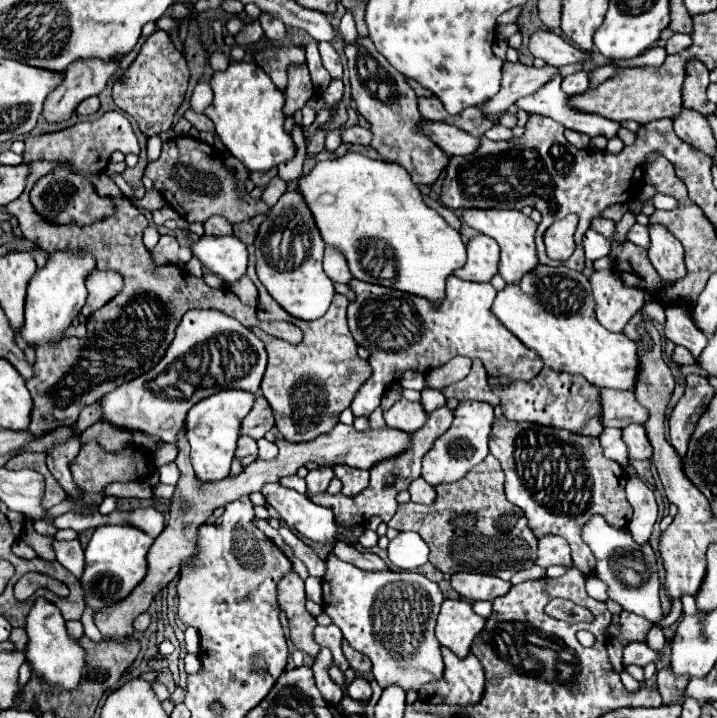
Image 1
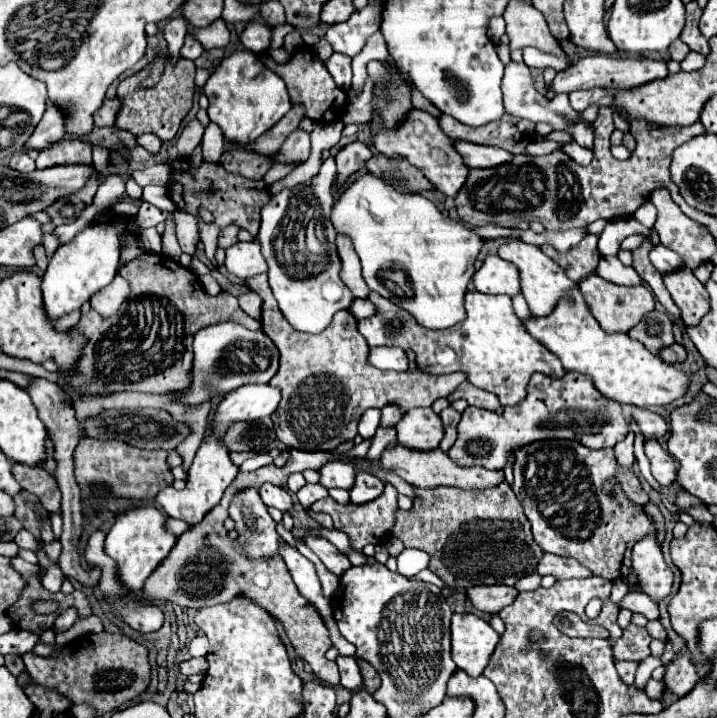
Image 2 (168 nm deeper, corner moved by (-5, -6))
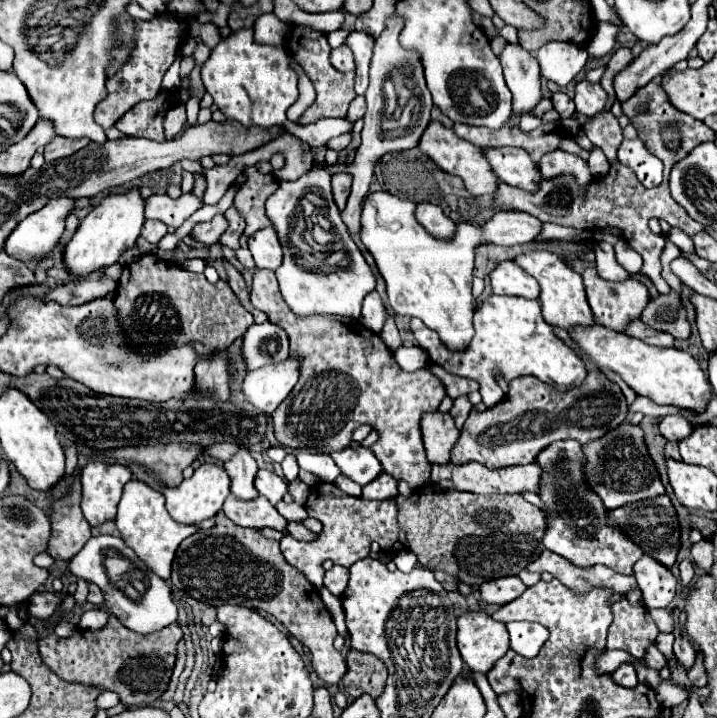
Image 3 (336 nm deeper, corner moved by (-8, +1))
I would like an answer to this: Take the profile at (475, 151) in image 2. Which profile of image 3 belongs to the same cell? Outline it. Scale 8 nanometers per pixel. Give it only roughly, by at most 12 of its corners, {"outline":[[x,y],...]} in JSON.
{"outline":[[483,151],[503,183],[535,193],[543,181],[527,151]]}

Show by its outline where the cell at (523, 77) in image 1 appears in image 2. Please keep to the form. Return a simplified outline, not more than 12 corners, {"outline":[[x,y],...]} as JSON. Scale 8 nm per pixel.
{"outline":[[594,54],[544,92],[634,88],[668,76],[666,60]]}

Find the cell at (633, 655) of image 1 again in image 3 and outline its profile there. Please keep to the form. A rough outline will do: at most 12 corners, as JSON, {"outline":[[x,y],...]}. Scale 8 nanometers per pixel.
{"outline":[[629,663],[615,671],[613,679],[621,687],[635,687],[637,673]]}

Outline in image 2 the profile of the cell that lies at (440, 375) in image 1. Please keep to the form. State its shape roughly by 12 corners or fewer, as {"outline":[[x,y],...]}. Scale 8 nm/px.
{"outline":[[266,274],[262,332],[280,352],[272,420],[286,448],[336,450],[364,410],[402,412],[466,380],[378,370],[350,310],[294,330]]}

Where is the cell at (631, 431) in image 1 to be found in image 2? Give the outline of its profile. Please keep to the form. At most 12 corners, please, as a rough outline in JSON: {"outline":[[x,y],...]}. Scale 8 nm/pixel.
{"outline":[[654,438],[644,442],[652,476],[660,484],[676,480],[676,462]]}

